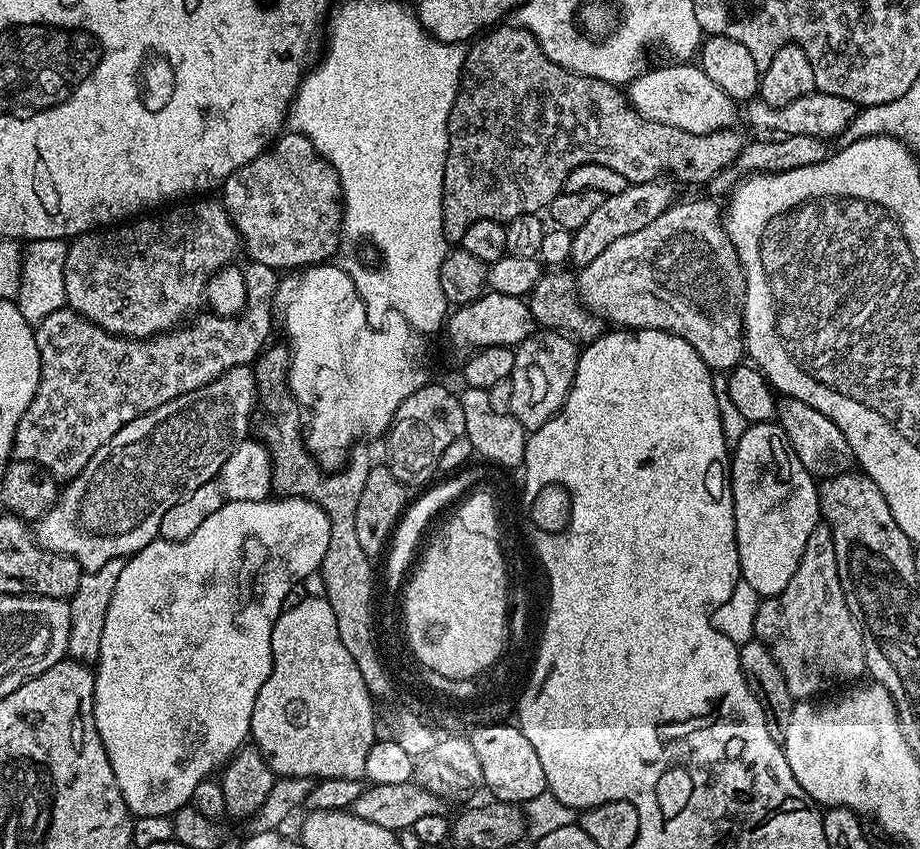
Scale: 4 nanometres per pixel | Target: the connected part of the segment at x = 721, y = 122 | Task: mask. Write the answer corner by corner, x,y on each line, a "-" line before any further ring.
668,62
665,68
652,68
641,71
627,85
628,103
638,114
654,122
665,123
692,134
704,135
714,131
731,129
738,120
738,104
732,100
695,63

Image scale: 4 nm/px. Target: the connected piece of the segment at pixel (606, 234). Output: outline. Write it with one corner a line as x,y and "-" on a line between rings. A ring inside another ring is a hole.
659,178
629,185
621,194
605,197
602,205
598,206
597,212
589,217
589,221
573,233
569,263
574,264
577,269
585,268
611,243
620,241
622,237
634,234
635,231
642,230
645,226
650,226
654,218
661,216
674,203
672,188
666,181
667,179

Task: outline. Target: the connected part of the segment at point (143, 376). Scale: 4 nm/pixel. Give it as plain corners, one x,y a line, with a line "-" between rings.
251,262
245,263
243,269
246,278
246,306
239,316
225,319
223,323
221,317
215,314
200,314
183,326
177,326
170,332
161,332
159,336
150,336
147,340
115,336
113,332
91,324
85,316
67,306
37,323
34,331
40,355
40,385
34,394
34,402
30,402
26,414
22,414
18,422
12,443
13,457
40,464
57,481
67,482
83,470
86,462
90,462
90,458
94,458
100,447
110,442
110,438
114,438
114,434
118,434
122,426
134,422
134,418
153,412
158,406
182,394
193,392
217,380
222,371
220,336
224,339
224,352
232,359
233,365
244,366
255,361
269,343
268,335
272,332
272,324
274,328
278,272
270,266

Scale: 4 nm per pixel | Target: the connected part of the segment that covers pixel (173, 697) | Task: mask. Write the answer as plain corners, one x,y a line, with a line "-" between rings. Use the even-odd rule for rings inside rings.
286,496
283,498
259,500
258,502
227,501
221,508
214,510
214,514
210,514
210,518
206,518
206,522
202,522
202,526
198,526
198,530
194,530
194,534
190,534
190,538
186,538
182,542
170,542
169,540
162,540
159,538
151,540
141,552
137,552
136,555
127,557
127,559
124,560
122,574
118,578
118,586
114,586
114,598
110,598
110,610
106,610
106,626
102,626
102,650
100,651
100,658
94,665
96,674
96,685
94,686
94,718
98,726
98,734
102,738
102,746
110,758
110,766
114,770
114,778
118,778
118,790
122,790
122,798
126,802
126,806
133,817
165,816
165,818
168,818
175,814
178,809
189,807
195,788
198,787
203,780
209,779
209,776
212,774
212,767
214,767
216,763
219,765
225,758
231,757
232,753
237,752
245,741
249,739
252,730
252,715
254,714
256,699
258,698
258,690
262,690
262,682
266,682
266,678
272,669
272,631
276,625
276,620
289,603
288,595
290,595
295,588
303,585
306,574
310,574
319,569
320,563
326,558
326,546
330,546
330,518
326,518
324,511
314,502
303,500
302,498
294,498
293,496

